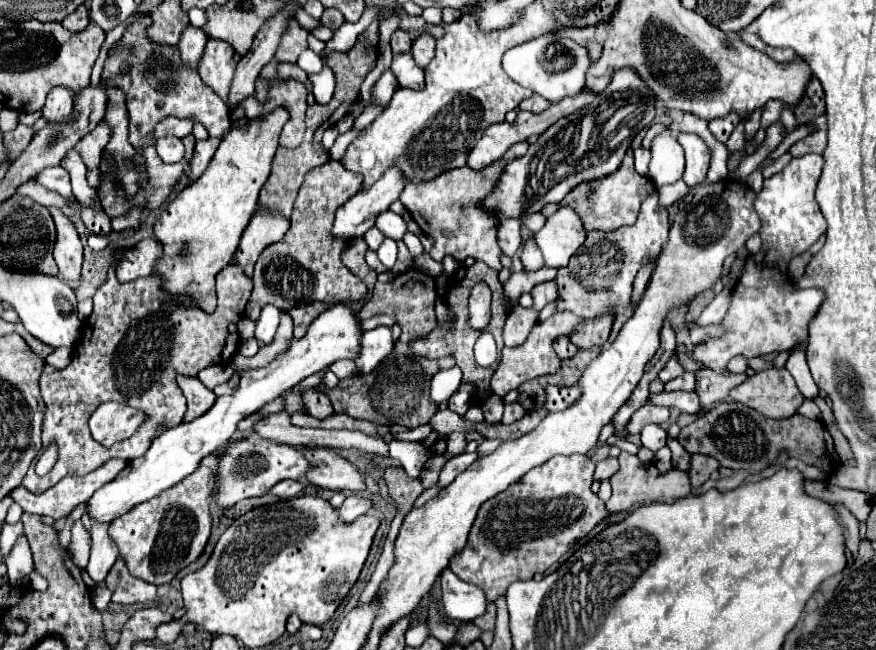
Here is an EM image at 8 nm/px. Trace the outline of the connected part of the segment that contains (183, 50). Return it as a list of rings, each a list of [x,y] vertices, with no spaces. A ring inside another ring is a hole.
[[[188,25],[182,35],[180,35],[180,43],[178,43],[178,49],[180,49],[180,57],[182,57],[182,65],[188,69],[196,69],[198,71],[198,63],[200,63],[200,57],[204,53],[204,45],[206,45],[208,37],[202,33],[202,29],[198,27],[192,27]]]

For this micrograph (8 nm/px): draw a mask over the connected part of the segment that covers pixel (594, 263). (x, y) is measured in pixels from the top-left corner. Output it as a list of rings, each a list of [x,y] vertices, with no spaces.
[[[658,187],[650,193],[640,207],[638,219],[630,227],[620,227],[616,231],[588,231],[584,245],[574,253],[570,263],[558,269],[558,311],[570,309],[580,317],[594,317],[600,313],[616,313],[614,329],[620,329],[622,323],[630,317],[632,307],[628,307],[628,299],[632,293],[632,283],[636,273],[650,261],[658,257],[664,243],[668,241],[668,209],[658,205]]]

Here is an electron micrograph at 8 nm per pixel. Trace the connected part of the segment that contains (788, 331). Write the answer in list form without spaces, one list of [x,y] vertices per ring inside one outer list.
[[[804,155],[798,159],[792,159],[780,173],[764,179],[762,191],[754,199],[754,209],[762,221],[762,227],[758,231],[762,239],[762,249],[746,259],[746,265],[742,269],[742,275],[732,289],[732,299],[730,299],[730,309],[726,317],[722,319],[722,335],[720,337],[706,337],[692,349],[692,357],[702,363],[708,369],[714,369],[716,373],[726,373],[726,365],[734,355],[744,355],[744,357],[760,357],[760,355],[772,355],[780,351],[790,351],[802,341],[808,339],[808,325],[818,313],[820,305],[826,299],[826,293],[822,289],[798,289],[794,287],[794,281],[788,277],[788,263],[792,257],[806,253],[818,237],[826,231],[826,219],[814,199],[814,191],[820,179],[824,167],[822,155]]]

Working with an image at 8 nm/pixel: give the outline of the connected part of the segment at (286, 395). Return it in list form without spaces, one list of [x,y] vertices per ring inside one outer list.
[[[288,389],[288,391],[284,391],[284,393],[282,393],[282,395],[280,396],[281,398],[283,398],[285,403],[284,410],[290,416],[296,411],[303,411],[307,413],[302,401],[303,392],[304,391],[293,392],[291,389]]]

